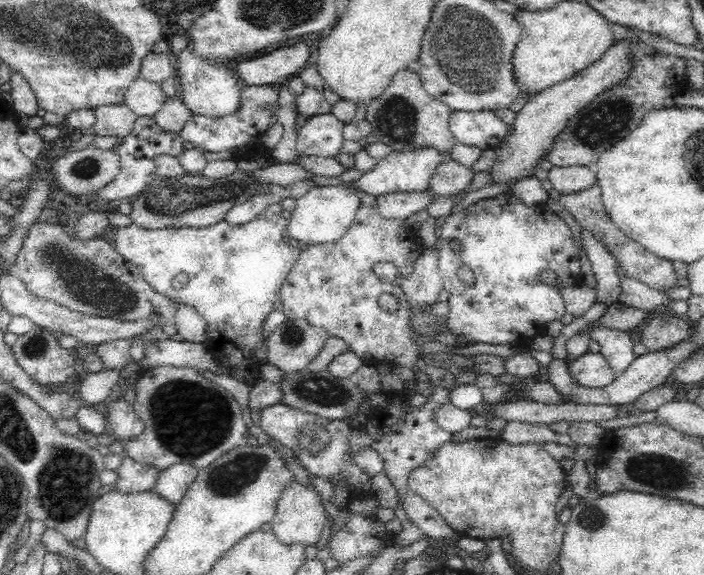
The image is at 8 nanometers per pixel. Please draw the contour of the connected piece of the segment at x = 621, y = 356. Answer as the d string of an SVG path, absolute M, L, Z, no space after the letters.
M592 328L592 334L589 336L600 345L599 354L613 368L616 377L626 372L632 362L636 360L632 338L626 334L626 331Z

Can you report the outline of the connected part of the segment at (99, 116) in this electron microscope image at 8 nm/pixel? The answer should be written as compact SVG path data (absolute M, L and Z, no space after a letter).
M124 103L102 105L94 110L94 132L97 136L116 136L120 140L130 134L138 115Z

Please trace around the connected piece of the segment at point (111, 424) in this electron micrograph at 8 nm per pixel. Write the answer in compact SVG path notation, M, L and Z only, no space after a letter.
M124 396L116 398L108 405L107 428L112 431L113 438L128 443L140 439L145 427L138 419L135 406L125 400Z

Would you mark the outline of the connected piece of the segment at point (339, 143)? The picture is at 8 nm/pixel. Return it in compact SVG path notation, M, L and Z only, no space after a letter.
M332 113L308 116L297 132L298 155L324 159L338 157L343 149L344 124Z

